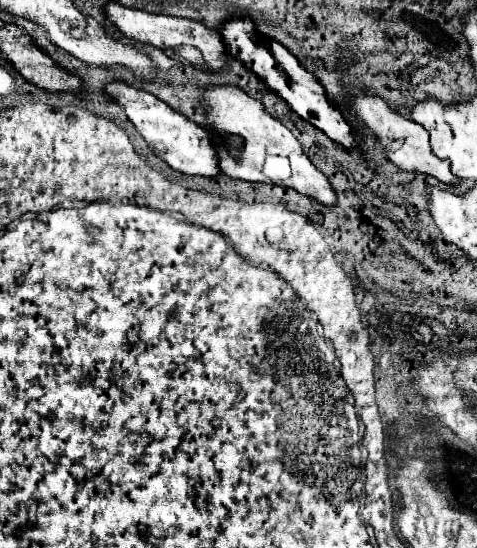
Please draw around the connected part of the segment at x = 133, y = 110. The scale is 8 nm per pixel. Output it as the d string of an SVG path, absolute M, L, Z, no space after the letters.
M121 81L109 83L107 95L113 95L117 103L125 107L129 121L137 127L137 131L143 135L147 145L157 153L157 157L161 157L169 167L173 167L179 173L195 175L195 177L221 177L223 175L219 169L219 155L215 149L213 135L205 127L199 127L197 123L189 121L181 113L173 111L169 105L165 105L151 93L139 91Z

